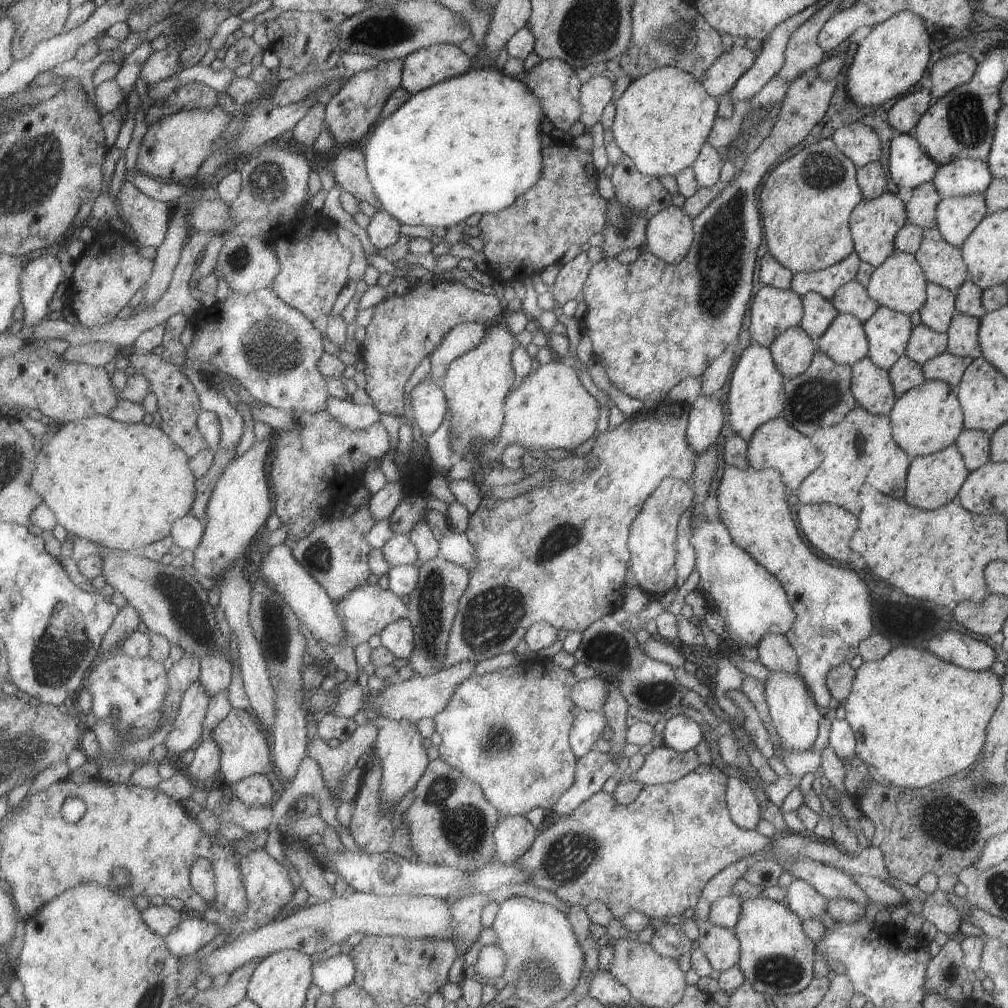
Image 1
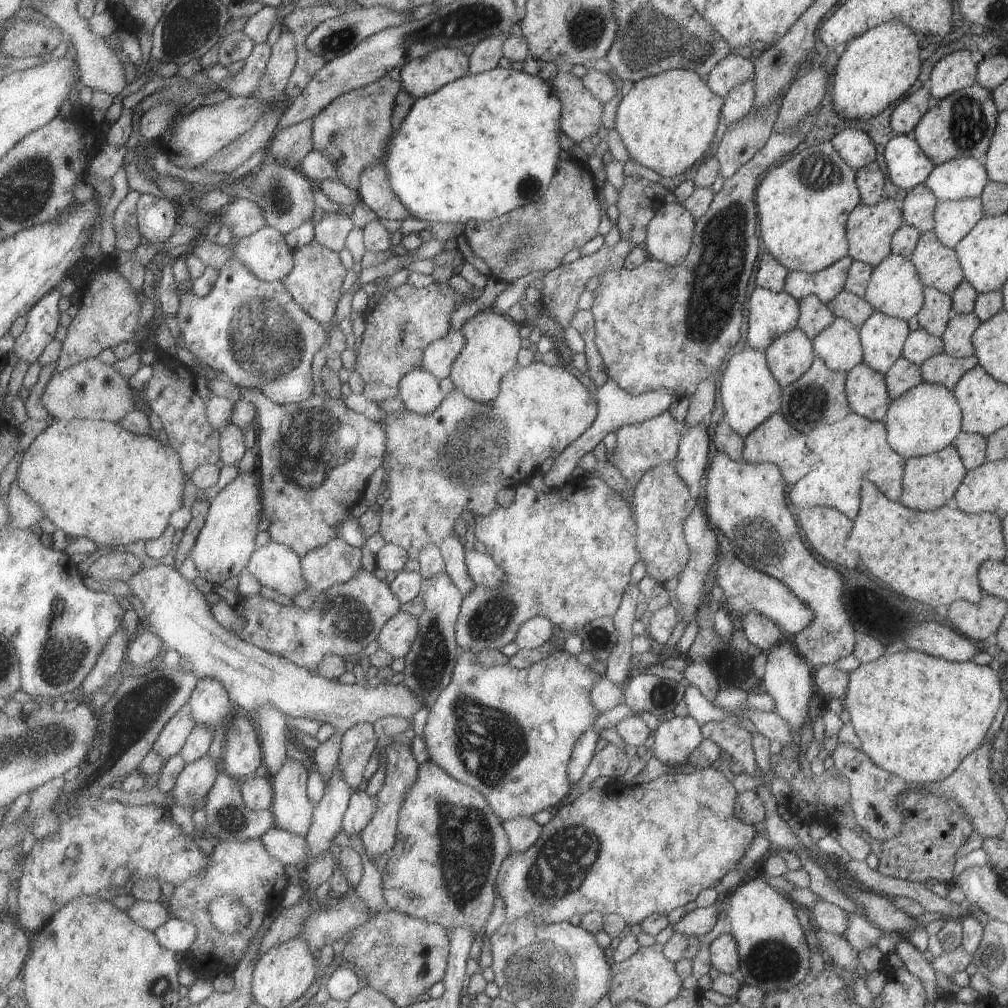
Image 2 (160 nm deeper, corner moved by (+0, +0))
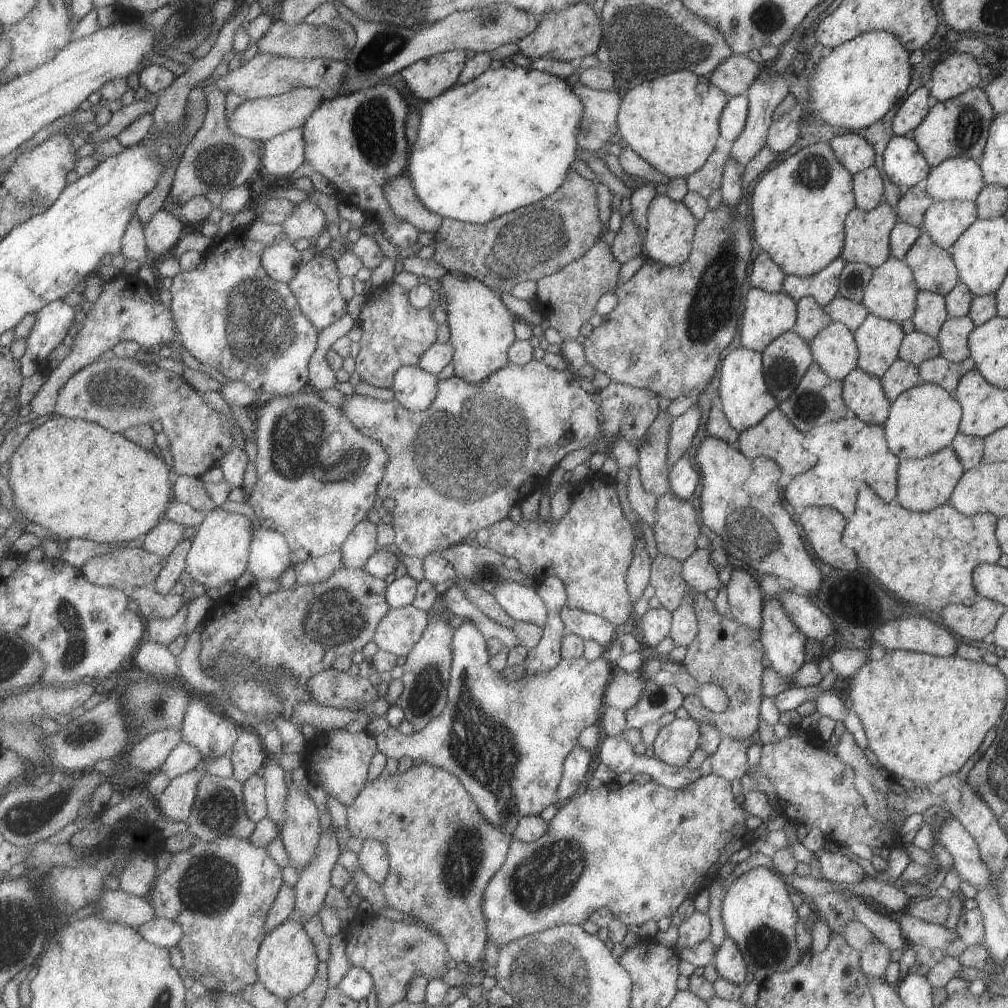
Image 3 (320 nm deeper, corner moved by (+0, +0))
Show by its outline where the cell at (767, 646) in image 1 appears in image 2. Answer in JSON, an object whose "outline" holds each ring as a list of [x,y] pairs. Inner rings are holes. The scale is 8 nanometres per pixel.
{"outline":[[[751,610],[751,612],[743,614],[740,621],[747,642],[753,644],[755,648],[759,648],[759,651],[765,655],[771,650],[771,646],[786,641],[785,634],[759,612]]]}

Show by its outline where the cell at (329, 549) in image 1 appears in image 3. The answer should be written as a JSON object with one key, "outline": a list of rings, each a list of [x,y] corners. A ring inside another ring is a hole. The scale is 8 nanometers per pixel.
{"outline":[[[339,551],[297,563],[294,566],[297,582],[302,585],[312,585],[329,580],[331,575],[344,566],[343,557],[343,553]]]}

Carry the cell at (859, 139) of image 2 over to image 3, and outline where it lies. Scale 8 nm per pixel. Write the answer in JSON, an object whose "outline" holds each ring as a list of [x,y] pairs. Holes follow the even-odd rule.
{"outline":[[[871,31],[833,47],[827,56],[819,59],[814,68],[805,71],[802,75],[800,81],[803,82],[803,91],[807,91],[809,95],[807,109],[811,110],[812,118],[845,130],[842,135],[830,138],[828,145],[839,164],[852,175],[874,164],[873,148],[861,135],[857,134],[857,131],[877,122],[893,106],[899,104],[911,80],[912,66],[907,61],[909,55],[900,40],[892,34],[885,31]]]}

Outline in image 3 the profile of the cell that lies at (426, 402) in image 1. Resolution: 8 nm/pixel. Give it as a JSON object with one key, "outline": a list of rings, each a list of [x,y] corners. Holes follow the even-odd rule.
{"outline":[[[417,365],[402,366],[391,388],[395,398],[411,411],[428,409],[438,397],[439,378]]]}

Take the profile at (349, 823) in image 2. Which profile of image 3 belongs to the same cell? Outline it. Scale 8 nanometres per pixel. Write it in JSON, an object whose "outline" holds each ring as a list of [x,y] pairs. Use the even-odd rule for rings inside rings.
{"outline":[[[422,762],[404,773],[381,774],[369,781],[348,808],[348,819],[352,836],[363,841],[378,840],[385,844],[390,853],[390,875],[383,885],[390,906],[414,916],[437,931],[447,943],[455,962],[465,962],[470,968],[464,975],[463,985],[477,985],[485,972],[481,962],[488,940],[488,922],[482,909],[484,894],[490,880],[506,863],[512,836],[495,828],[481,814],[465,788],[463,780],[455,773]]]}

